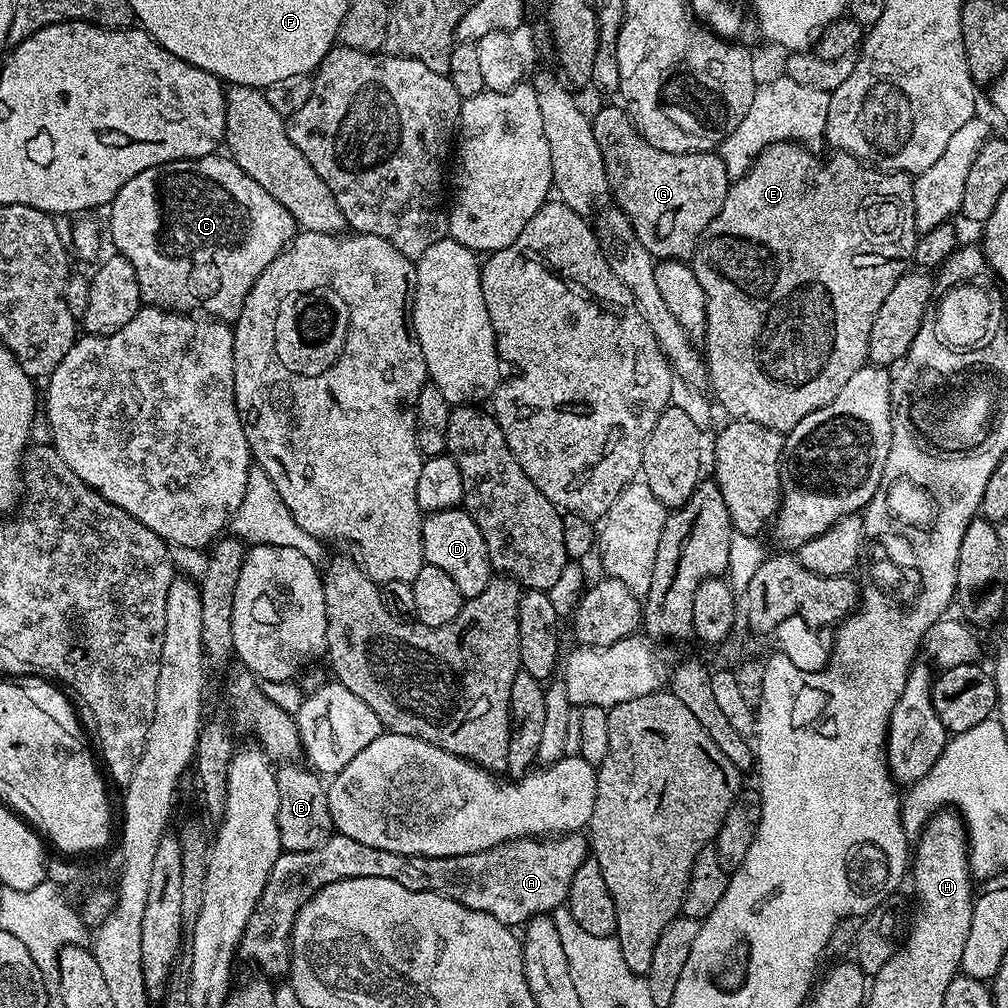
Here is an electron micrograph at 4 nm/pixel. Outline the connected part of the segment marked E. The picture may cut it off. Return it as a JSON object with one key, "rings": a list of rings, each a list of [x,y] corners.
{"rings":[[[792,141],[772,144],[760,152],[760,157],[750,166],[745,176],[735,177],[728,185],[726,202],[722,202],[722,210],[718,210],[718,218],[706,226],[696,243],[696,251],[690,257],[694,274],[698,278],[698,286],[706,294],[706,334],[702,348],[706,355],[708,369],[707,383],[712,384],[711,395],[716,395],[715,403],[725,408],[729,417],[746,422],[758,422],[758,426],[766,426],[781,434],[791,432],[806,414],[814,414],[814,410],[822,410],[822,406],[830,406],[834,398],[842,391],[842,386],[858,374],[860,368],[869,363],[868,343],[870,329],[874,326],[874,318],[882,306],[886,294],[894,287],[894,282],[902,278],[906,265],[896,256],[911,258],[916,245],[916,222],[914,220],[914,186],[913,177],[907,172],[886,172],[865,161],[851,156],[849,152],[837,151],[829,160],[819,160],[815,151]]]}

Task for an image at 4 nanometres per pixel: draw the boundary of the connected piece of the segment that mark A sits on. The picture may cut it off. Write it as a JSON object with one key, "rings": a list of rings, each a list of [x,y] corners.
{"rings":[[[333,834],[323,840],[314,850],[301,852],[281,851],[280,857],[274,862],[269,872],[265,889],[261,898],[254,906],[249,921],[246,922],[244,933],[241,936],[239,959],[253,960],[261,968],[263,975],[268,978],[284,976],[292,961],[292,927],[302,910],[304,900],[319,888],[324,888],[330,882],[338,882],[346,878],[394,878],[394,882],[402,882],[402,886],[410,886],[410,890],[423,892],[437,892],[470,910],[478,910],[482,914],[490,914],[498,918],[498,922],[509,926],[523,925],[530,918],[539,914],[551,913],[552,909],[561,907],[567,901],[570,882],[582,866],[590,852],[590,844],[580,834],[560,834],[555,838],[536,839],[525,838],[522,840],[509,840],[506,844],[499,844],[490,850],[482,850],[474,854],[461,856],[403,856],[390,854],[390,850],[374,850],[374,846],[362,846],[362,842],[354,842],[354,838],[346,838]]]}

